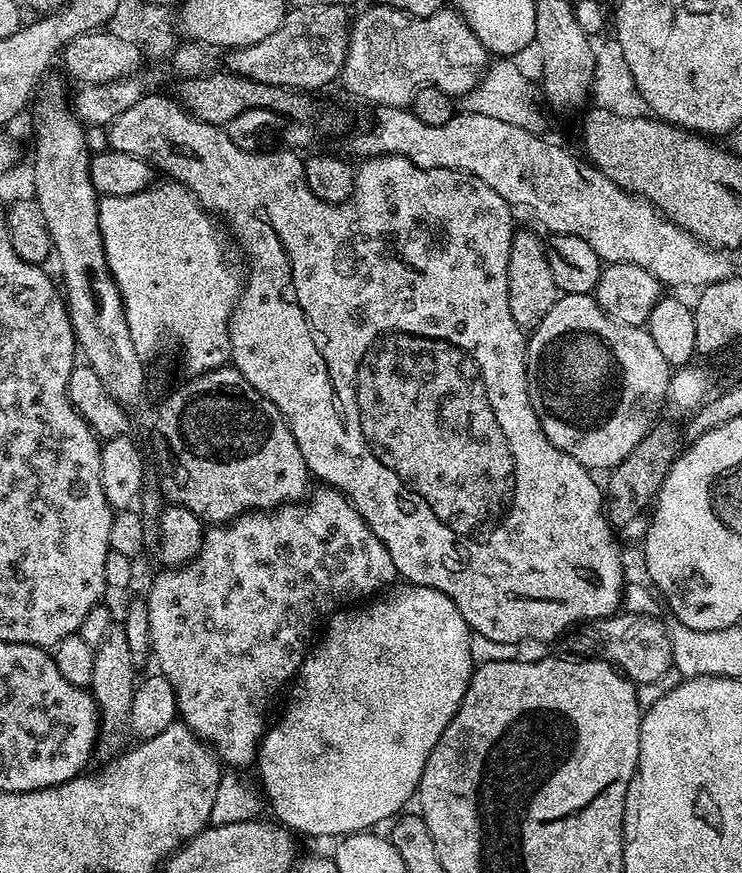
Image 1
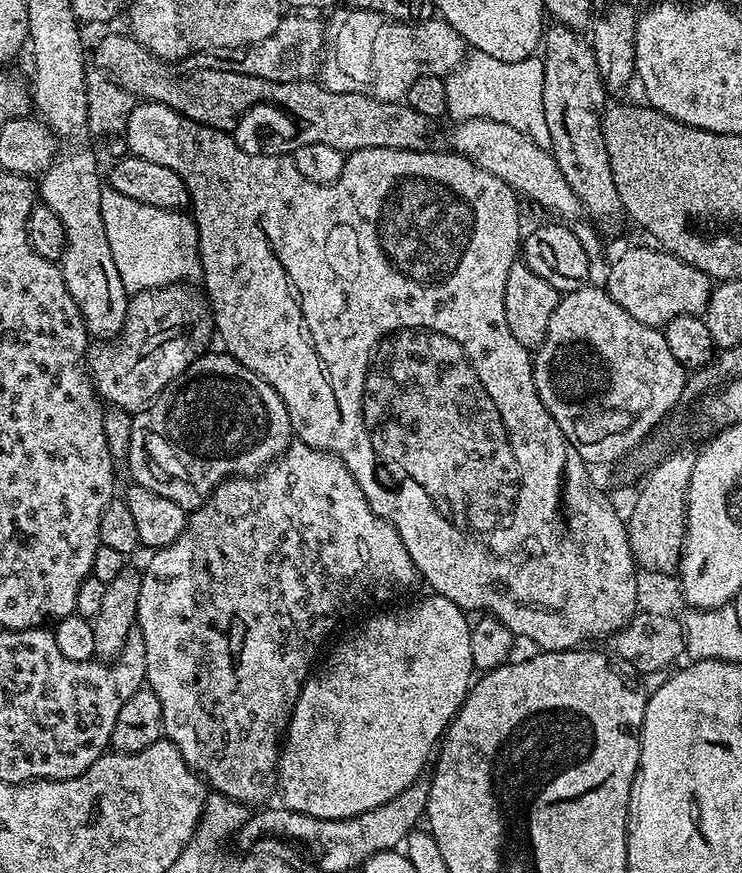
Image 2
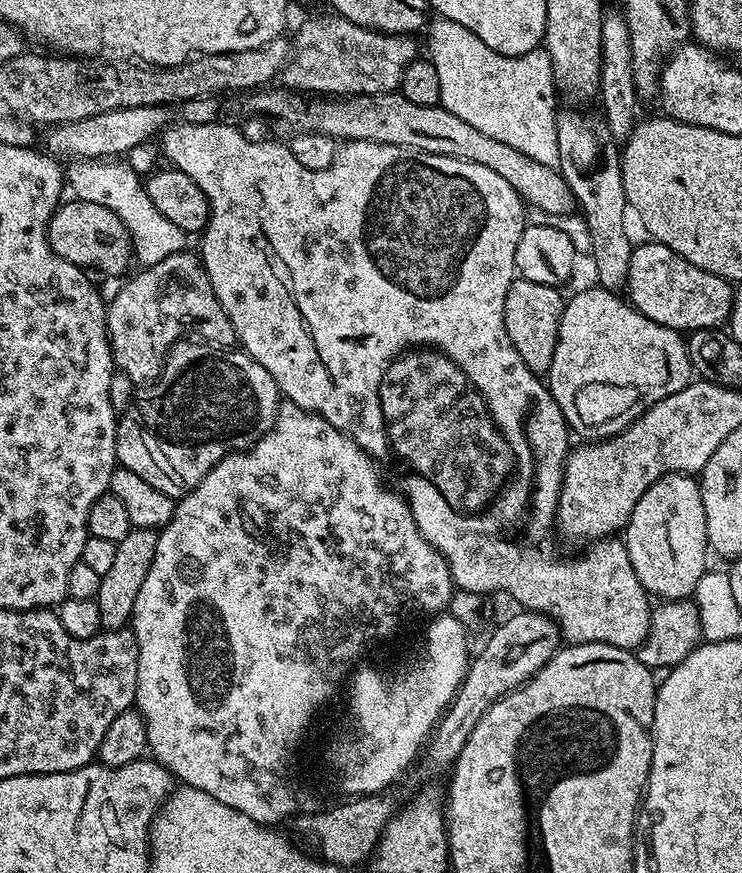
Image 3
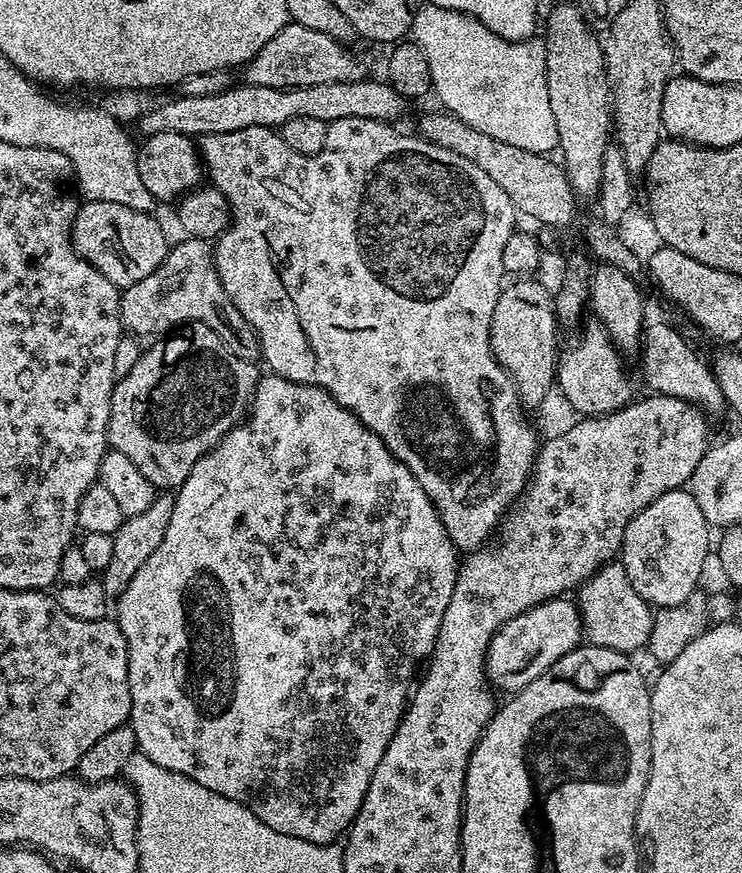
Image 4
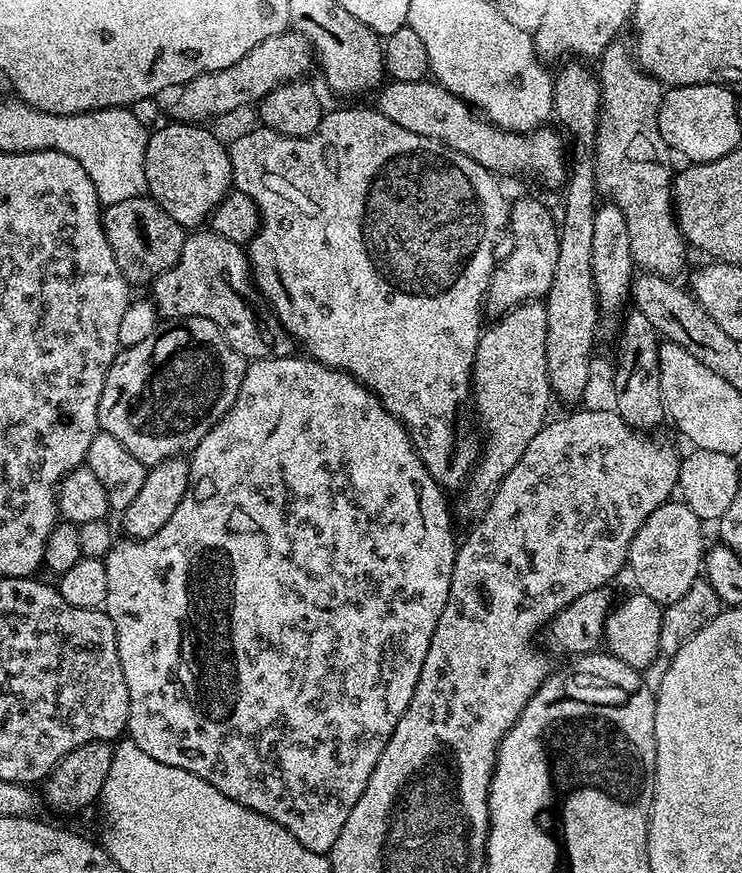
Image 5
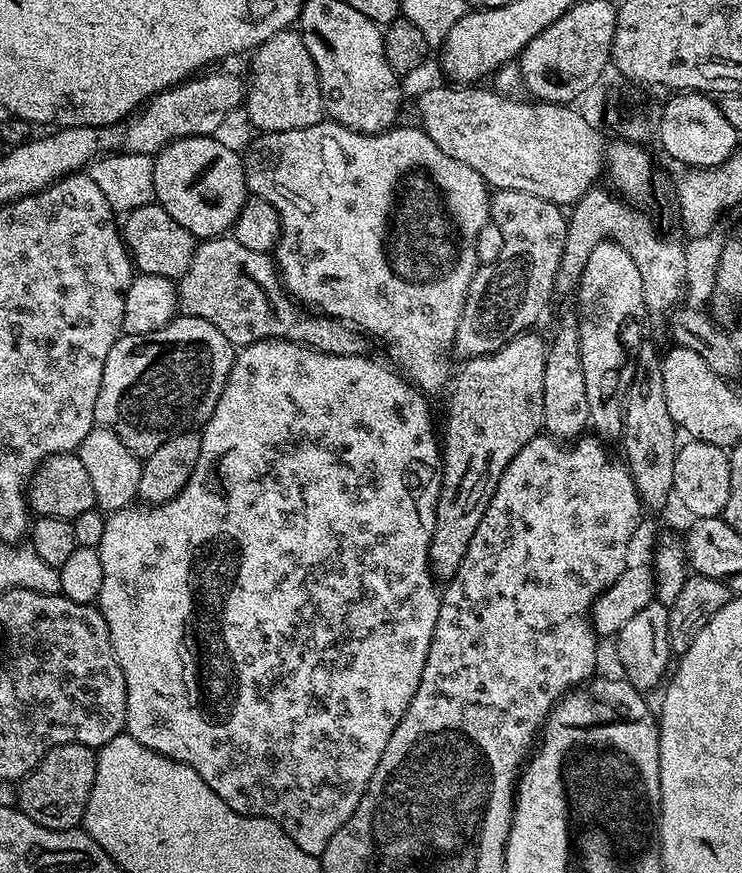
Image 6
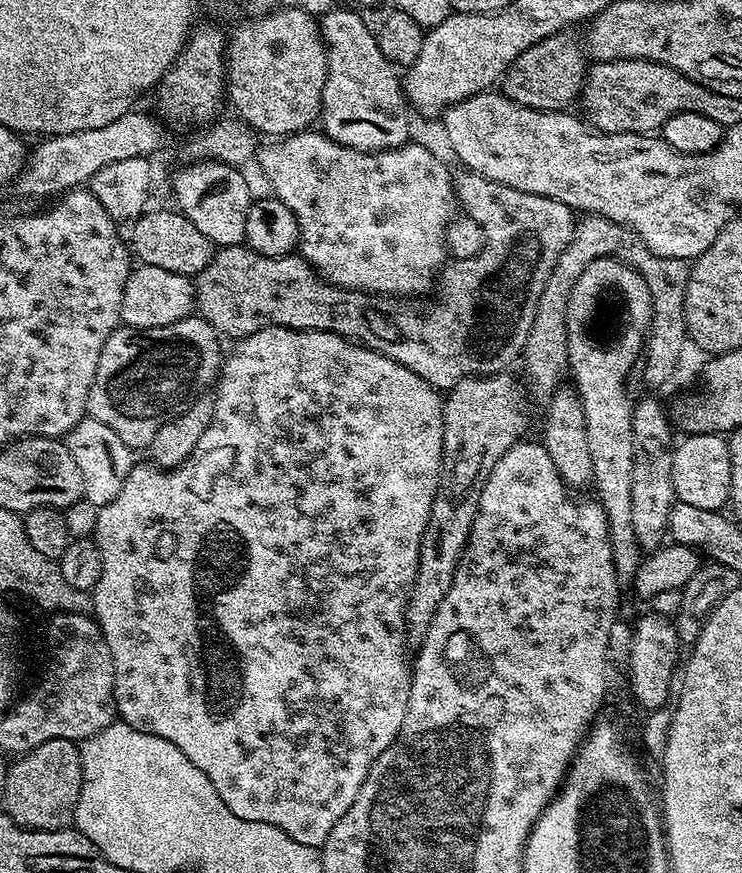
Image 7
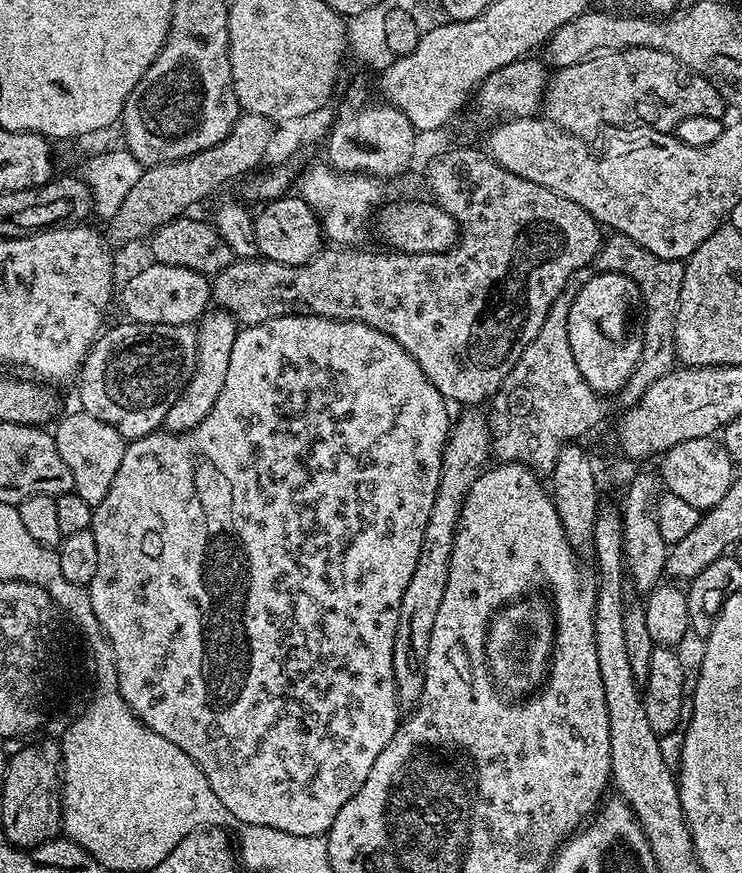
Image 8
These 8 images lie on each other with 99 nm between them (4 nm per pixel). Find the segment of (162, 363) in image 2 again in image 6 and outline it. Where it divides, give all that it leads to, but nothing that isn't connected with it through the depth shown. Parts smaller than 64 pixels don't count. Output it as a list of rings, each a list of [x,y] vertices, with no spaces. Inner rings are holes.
[[[228,234],[197,243],[190,266],[178,280],[178,308],[185,316],[197,316],[218,326],[218,330],[222,330],[222,334],[226,334],[226,338],[234,346],[253,344],[259,340],[289,340],[319,352],[339,356],[359,356],[365,351],[365,337],[357,329],[345,324],[343,320],[309,314],[285,292],[278,269],[269,253],[250,250]]]

